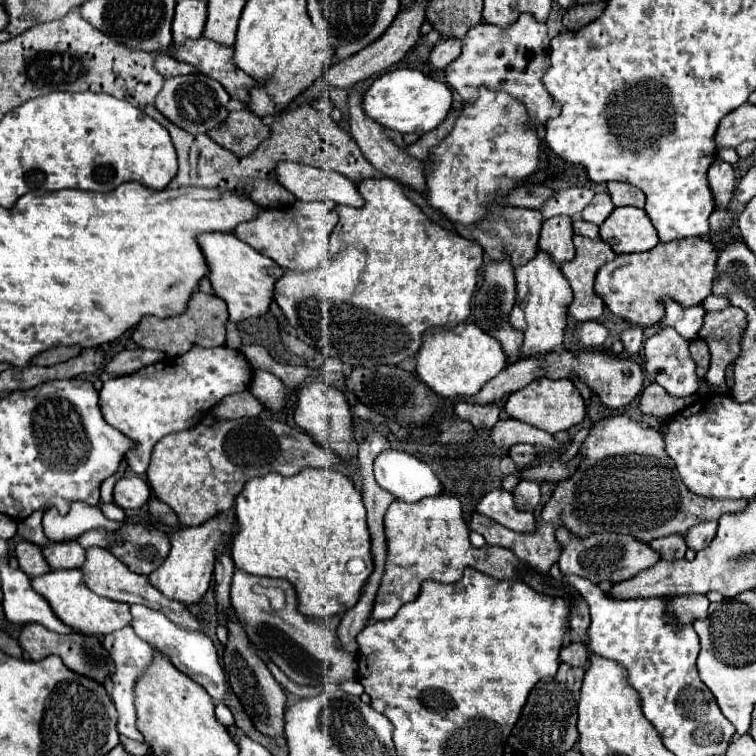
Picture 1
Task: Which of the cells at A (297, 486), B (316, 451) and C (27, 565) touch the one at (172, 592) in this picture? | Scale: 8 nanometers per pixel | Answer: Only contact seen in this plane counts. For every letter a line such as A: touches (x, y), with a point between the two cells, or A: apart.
A: touches (235, 524)
B: touches (208, 519)
C: apart

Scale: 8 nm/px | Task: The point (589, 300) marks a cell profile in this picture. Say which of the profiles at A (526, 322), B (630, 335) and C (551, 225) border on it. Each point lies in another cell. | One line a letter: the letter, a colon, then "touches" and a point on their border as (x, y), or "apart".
A: touches (569, 286)
B: apart
C: touches (574, 251)

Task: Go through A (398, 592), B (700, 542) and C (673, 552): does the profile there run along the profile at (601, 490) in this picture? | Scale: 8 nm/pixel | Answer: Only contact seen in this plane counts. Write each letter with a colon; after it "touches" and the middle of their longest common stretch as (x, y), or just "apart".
A: touches (508, 549)
B: touches (700, 522)
C: touches (666, 535)

